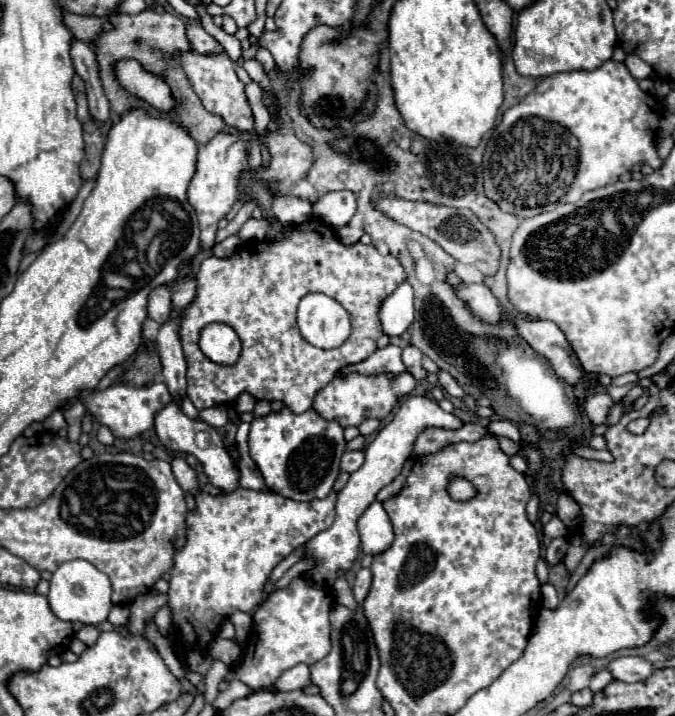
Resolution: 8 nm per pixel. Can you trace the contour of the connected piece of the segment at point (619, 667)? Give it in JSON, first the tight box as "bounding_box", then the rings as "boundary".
{"bounding_box":[608,657,654,683],"boundary":[[[618,657],[618,659],[610,661],[608,671],[618,681],[636,683],[636,681],[642,681],[642,679],[650,677],[654,669],[644,657]]]}

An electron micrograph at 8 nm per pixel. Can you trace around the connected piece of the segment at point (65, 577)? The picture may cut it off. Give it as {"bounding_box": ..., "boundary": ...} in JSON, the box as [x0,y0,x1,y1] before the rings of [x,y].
{"bounding_box":[48,559,112,625],"boundary":[[[72,559],[62,563],[52,573],[48,603],[52,613],[56,613],[56,617],[60,617],[62,621],[72,621],[72,623],[80,621],[84,625],[98,625],[106,621],[108,611],[112,609],[110,595],[112,595],[112,585],[102,571],[98,571],[92,563],[84,559]]]}

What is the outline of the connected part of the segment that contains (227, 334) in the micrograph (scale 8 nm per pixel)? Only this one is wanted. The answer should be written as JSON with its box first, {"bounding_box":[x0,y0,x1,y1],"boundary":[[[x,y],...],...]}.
{"bounding_box":[198,323,242,367],"boundary":[[[208,323],[200,331],[198,345],[210,361],[228,367],[236,365],[242,351],[242,343],[228,323]]]}

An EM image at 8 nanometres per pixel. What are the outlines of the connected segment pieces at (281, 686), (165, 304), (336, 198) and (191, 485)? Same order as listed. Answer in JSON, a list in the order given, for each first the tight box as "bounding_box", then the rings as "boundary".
[{"bounding_box":[274,663,312,691],"boundary":[[[300,663],[300,665],[294,665],[292,669],[284,671],[280,675],[280,679],[276,681],[274,689],[276,691],[294,691],[294,689],[304,689],[304,687],[310,687],[312,681],[310,681],[310,673],[308,673],[308,665]]]},{"bounding_box":[148,287,172,325],"boundary":[[[156,287],[148,297],[148,317],[164,325],[172,313],[172,293],[168,287]]]},{"bounding_box":[314,191,356,229],"boundary":[[[334,191],[320,197],[314,203],[314,217],[324,221],[328,227],[338,229],[346,225],[356,211],[356,195],[352,191]]]},{"bounding_box":[172,457,198,493],"boundary":[[[176,457],[172,461],[172,471],[174,471],[174,477],[176,477],[176,481],[180,483],[180,487],[184,491],[190,491],[190,493],[196,491],[196,487],[198,487],[196,473],[194,473],[194,469],[182,457]]]}]

